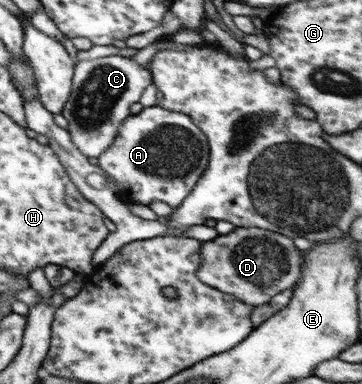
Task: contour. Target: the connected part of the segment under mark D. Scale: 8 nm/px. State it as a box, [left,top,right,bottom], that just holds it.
[198,227,305,307]

